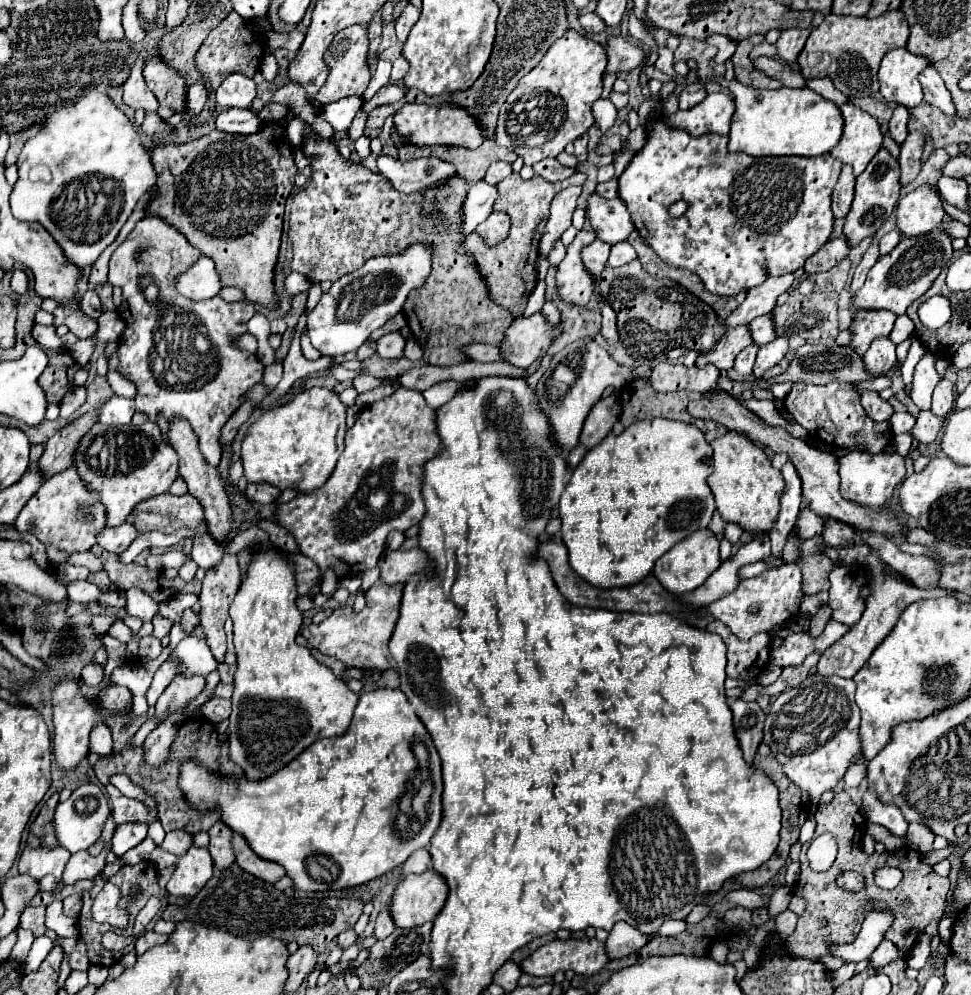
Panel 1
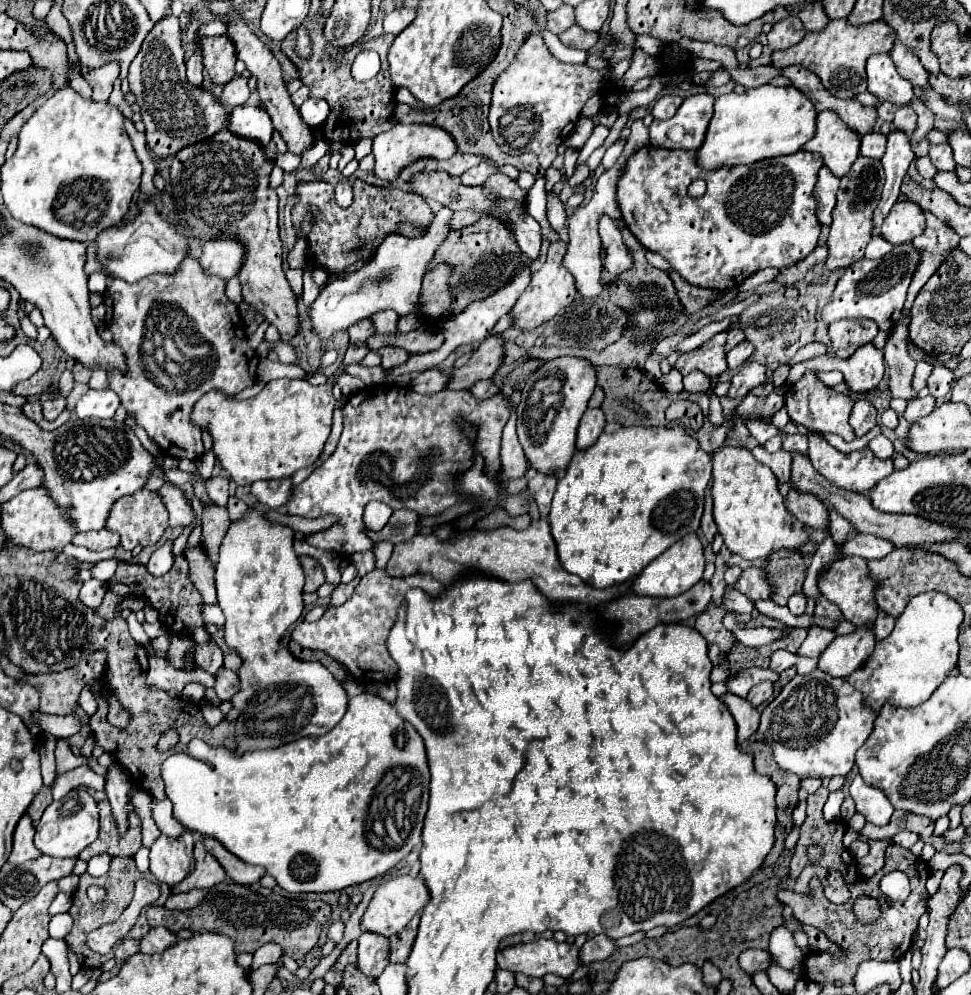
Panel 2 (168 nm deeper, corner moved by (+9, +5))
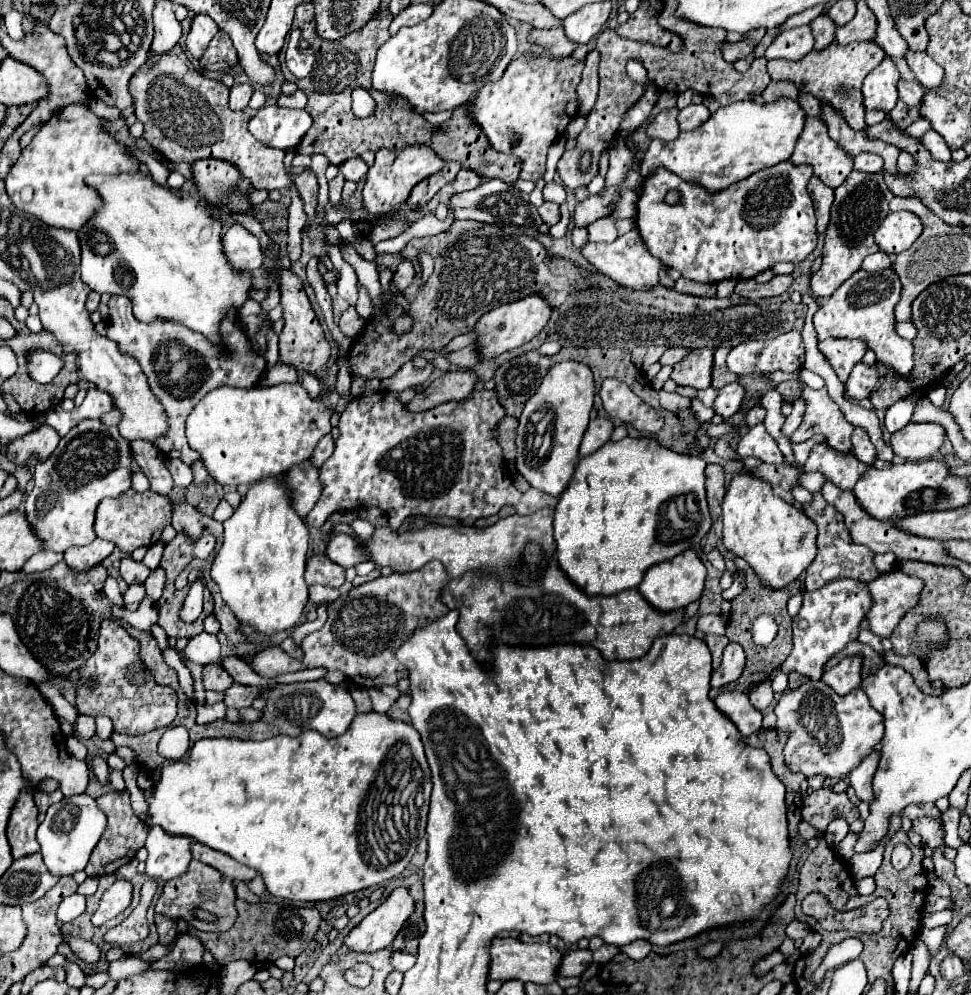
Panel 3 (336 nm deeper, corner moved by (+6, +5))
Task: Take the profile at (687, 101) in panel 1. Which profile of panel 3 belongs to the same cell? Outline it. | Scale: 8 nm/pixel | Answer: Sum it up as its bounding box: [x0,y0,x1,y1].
[647,109,679,141]

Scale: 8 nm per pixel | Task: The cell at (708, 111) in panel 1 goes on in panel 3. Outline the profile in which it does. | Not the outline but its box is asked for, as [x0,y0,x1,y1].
[679,105,711,131]

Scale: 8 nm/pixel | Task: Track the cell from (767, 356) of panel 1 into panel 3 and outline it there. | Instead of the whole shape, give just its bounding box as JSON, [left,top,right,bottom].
[713,383,745,421]

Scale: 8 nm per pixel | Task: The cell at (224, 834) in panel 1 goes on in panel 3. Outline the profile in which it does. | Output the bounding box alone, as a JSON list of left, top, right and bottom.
[155,861,237,933]

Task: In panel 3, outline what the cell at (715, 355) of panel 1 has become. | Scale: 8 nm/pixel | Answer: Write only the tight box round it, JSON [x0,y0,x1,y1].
[671,349,713,389]

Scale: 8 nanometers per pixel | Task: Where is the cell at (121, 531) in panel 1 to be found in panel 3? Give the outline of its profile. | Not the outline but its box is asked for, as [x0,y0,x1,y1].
[63,539,115,571]

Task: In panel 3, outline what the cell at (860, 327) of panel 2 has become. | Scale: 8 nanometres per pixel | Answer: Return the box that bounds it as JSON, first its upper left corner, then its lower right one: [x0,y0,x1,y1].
[817,339,867,383]

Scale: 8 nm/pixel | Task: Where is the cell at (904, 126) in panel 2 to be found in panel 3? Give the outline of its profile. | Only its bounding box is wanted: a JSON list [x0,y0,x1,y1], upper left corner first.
[897,79,925,107]

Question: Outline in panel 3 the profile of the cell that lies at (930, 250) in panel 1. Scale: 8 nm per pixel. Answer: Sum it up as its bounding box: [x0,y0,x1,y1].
[813,269,911,375]

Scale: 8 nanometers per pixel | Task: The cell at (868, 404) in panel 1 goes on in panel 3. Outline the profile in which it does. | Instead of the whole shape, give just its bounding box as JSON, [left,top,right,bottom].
[853,427,875,465]

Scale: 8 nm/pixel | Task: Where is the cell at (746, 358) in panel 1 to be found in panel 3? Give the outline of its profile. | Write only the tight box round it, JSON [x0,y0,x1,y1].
[727,331,805,375]

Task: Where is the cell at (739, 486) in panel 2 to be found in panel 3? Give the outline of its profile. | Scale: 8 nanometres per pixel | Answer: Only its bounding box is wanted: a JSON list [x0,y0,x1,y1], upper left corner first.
[723,471,817,589]

